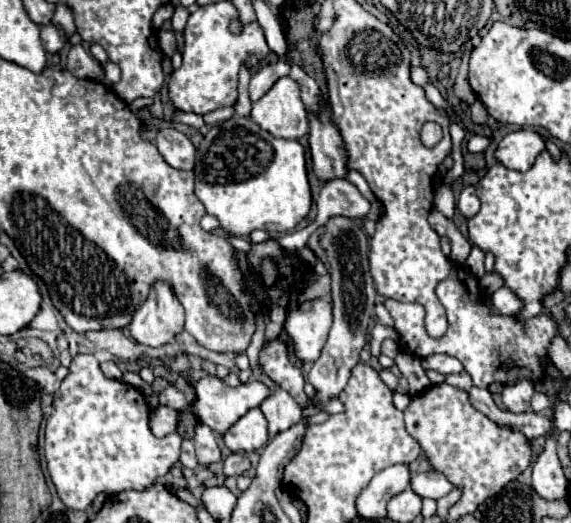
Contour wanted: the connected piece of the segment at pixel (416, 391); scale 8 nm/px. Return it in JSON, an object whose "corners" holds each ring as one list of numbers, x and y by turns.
{"corners":[[400,351,394,361,396,361,398,369,402,371,402,375,408,379,408,383,410,383,408,393,412,397,420,395,422,391,426,391,432,385,432,381,426,377,426,373,424,373,424,369,420,365,420,357,416,357,412,353,406,353,406,351]]}

